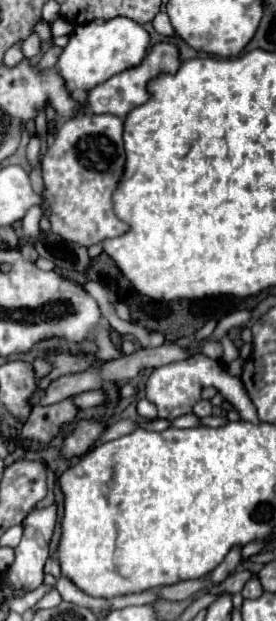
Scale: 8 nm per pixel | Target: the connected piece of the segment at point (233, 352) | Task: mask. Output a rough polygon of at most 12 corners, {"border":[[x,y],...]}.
{"border":[[222,338],[224,362],[230,364],[238,358],[238,348],[230,342],[230,338]]}

